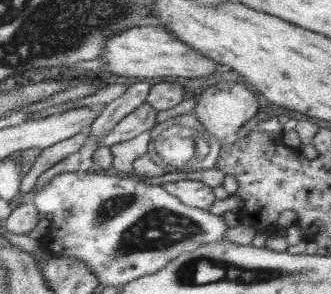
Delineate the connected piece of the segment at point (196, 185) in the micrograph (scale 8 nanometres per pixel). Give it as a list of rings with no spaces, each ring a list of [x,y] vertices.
[[[180,180],[177,182],[166,182],[161,185],[174,195],[183,204],[190,207],[202,208],[208,210],[212,207],[215,197],[212,188],[202,181]]]

